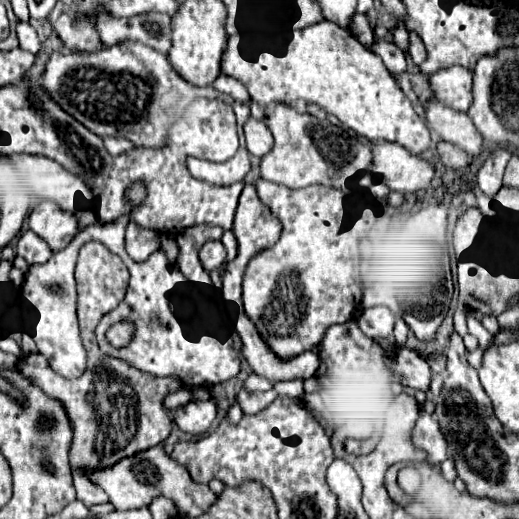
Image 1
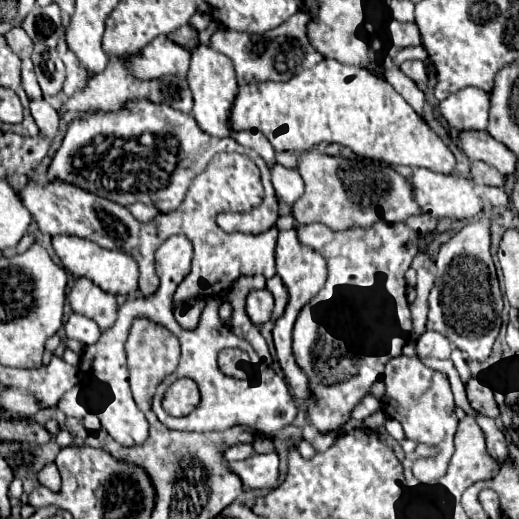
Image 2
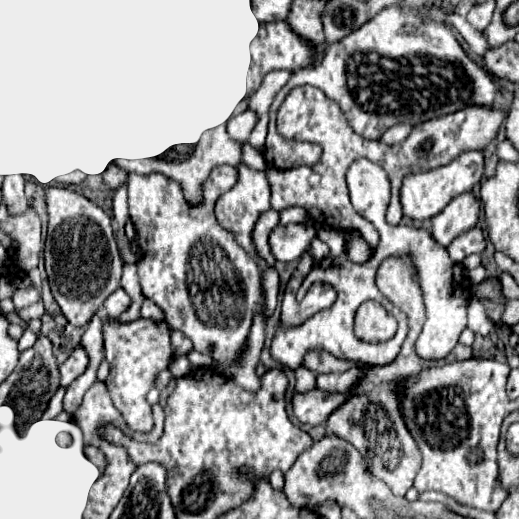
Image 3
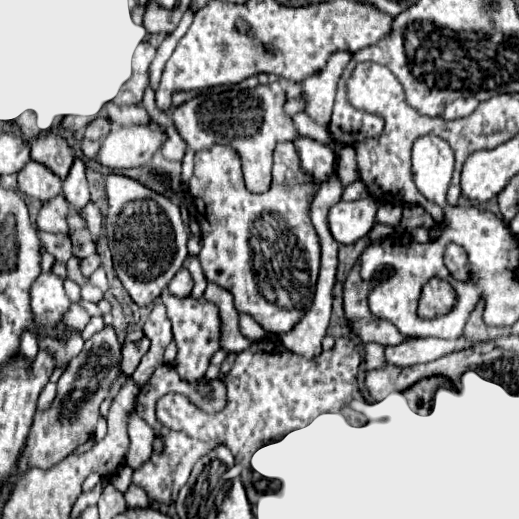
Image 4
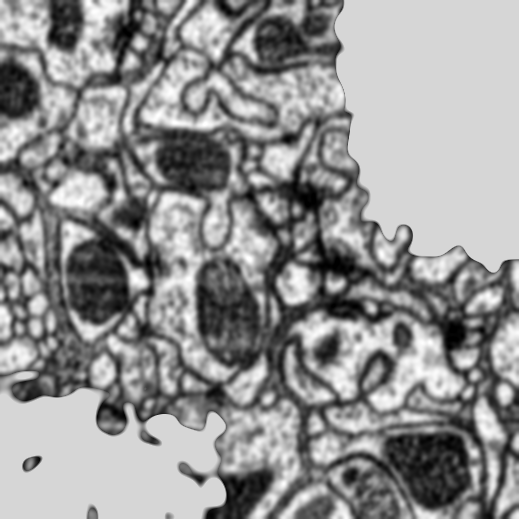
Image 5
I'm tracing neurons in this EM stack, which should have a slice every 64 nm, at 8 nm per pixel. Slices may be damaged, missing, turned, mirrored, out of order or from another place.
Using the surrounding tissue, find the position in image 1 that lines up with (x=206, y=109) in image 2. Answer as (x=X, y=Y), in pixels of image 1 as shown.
(x=190, y=52)

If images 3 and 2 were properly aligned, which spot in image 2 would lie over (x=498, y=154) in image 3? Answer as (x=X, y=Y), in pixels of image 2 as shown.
(x=40, y=243)

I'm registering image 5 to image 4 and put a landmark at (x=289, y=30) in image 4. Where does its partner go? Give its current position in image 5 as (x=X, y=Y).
(x=261, y=87)

